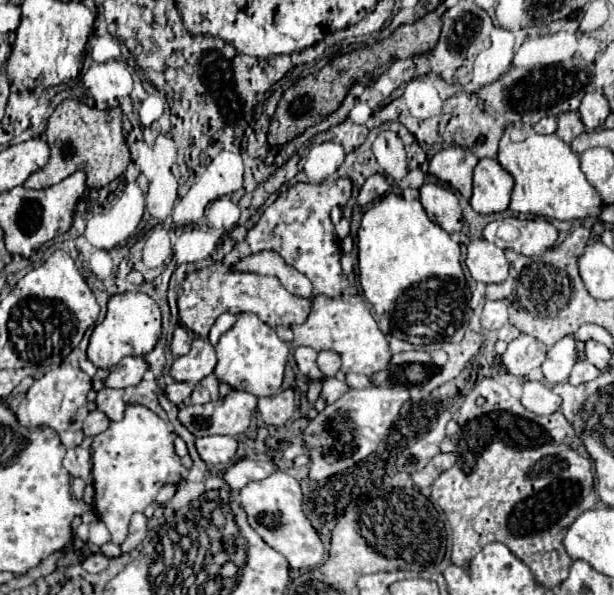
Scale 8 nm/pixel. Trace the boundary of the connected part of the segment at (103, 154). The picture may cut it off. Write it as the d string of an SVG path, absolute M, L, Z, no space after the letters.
M63 100L47 120L45 134L47 134L47 144L51 148L51 158L45 164L45 168L41 168L39 172L31 174L25 180L23 184L25 188L33 188L33 190L49 188L61 182L63 178L67 178L69 174L73 174L75 170L83 170L87 174L89 188L103 188L115 178L119 178L129 164L129 148L121 132L119 110L115 110L111 118L109 112L89 108L75 100Z

